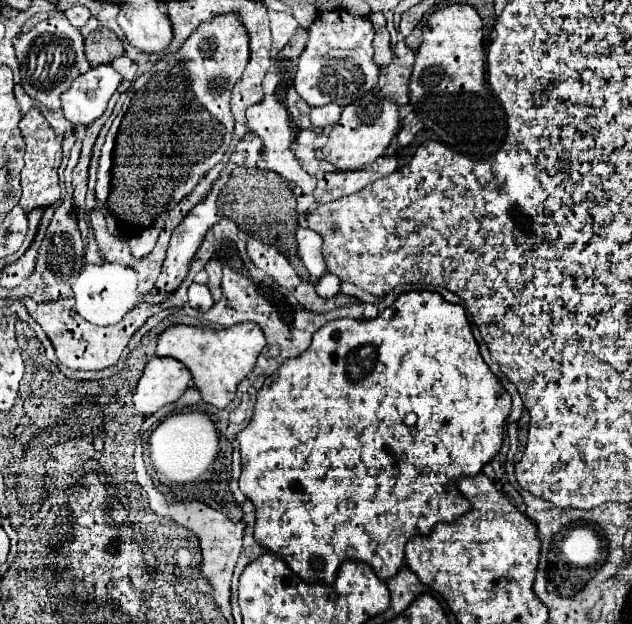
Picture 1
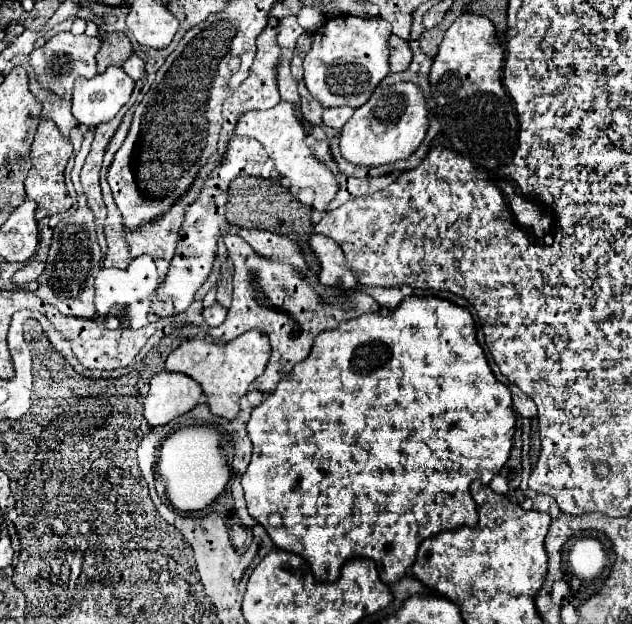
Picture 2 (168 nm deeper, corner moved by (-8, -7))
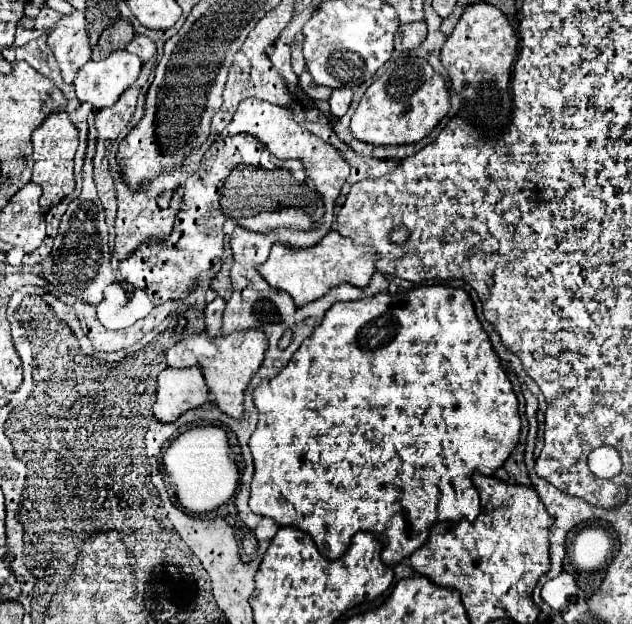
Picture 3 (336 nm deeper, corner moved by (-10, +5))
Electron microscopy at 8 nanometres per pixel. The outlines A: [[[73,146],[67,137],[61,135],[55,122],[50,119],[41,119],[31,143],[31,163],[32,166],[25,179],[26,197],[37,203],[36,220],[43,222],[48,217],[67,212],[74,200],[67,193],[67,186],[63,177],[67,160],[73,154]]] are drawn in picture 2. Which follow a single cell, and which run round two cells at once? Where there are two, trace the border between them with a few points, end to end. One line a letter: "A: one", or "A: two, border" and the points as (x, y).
A: one

